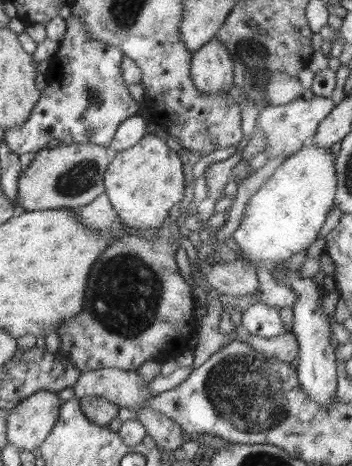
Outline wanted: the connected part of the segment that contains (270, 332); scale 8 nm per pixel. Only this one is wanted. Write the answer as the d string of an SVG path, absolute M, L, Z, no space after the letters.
M263 302L250 304L243 310L241 326L250 334L264 338L290 333L281 321L279 309Z

